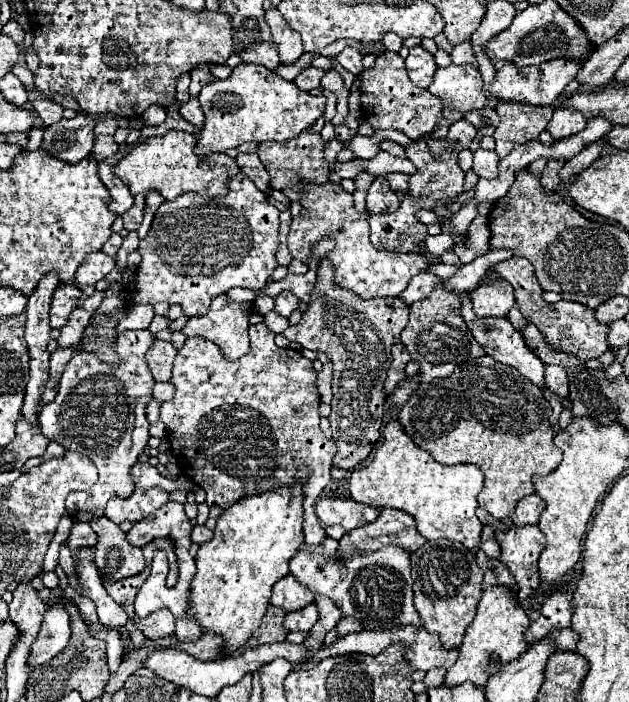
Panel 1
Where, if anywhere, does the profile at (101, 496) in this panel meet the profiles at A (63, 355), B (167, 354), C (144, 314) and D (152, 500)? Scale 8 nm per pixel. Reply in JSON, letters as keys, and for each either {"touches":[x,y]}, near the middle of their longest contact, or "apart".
{"A":{"touches":[59,380]},"B":{"touches":[146,362]},"C":{"touches":[133,329]},"D":{"touches":[118,497]}}

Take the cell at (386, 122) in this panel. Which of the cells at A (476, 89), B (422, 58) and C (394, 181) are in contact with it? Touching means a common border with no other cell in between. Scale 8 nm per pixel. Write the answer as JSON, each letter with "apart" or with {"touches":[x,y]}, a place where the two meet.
{"A":{"touches":[442,109]},"B":{"touches":[410,78]},"C":"apart"}

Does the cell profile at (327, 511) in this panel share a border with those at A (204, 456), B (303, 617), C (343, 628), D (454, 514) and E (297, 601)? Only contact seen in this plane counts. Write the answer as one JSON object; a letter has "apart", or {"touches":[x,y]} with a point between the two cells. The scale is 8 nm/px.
{"A":{"touches":[316,514]},"B":"apart","C":"apart","D":{"touches":[365,504]},"E":"apart"}

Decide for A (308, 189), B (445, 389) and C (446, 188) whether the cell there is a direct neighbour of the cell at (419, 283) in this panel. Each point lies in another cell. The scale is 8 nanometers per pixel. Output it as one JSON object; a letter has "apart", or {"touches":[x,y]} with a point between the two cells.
{"A":{"touches":[409,281]},"B":"apart","C":"apart"}

